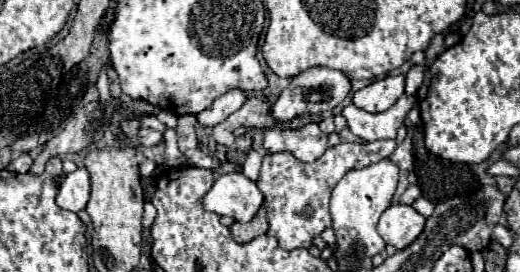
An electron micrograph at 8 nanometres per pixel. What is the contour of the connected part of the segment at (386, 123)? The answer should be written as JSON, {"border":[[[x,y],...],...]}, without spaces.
{"border":[[[413,96],[399,98],[389,110],[371,114],[365,110],[359,110],[353,103],[346,106],[341,114],[346,119],[347,126],[355,136],[373,142],[381,138],[395,138],[399,126],[403,124],[407,112],[415,104]]]}

